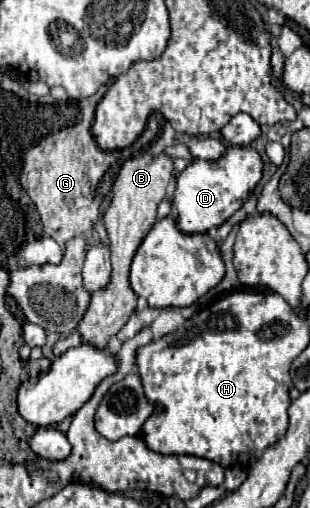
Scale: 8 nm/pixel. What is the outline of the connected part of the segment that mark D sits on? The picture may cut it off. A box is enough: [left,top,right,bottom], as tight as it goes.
[171,147,263,233]

